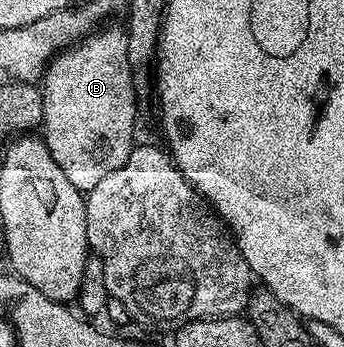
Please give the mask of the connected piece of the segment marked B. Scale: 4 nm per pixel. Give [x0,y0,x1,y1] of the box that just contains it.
[41,28,139,194]

